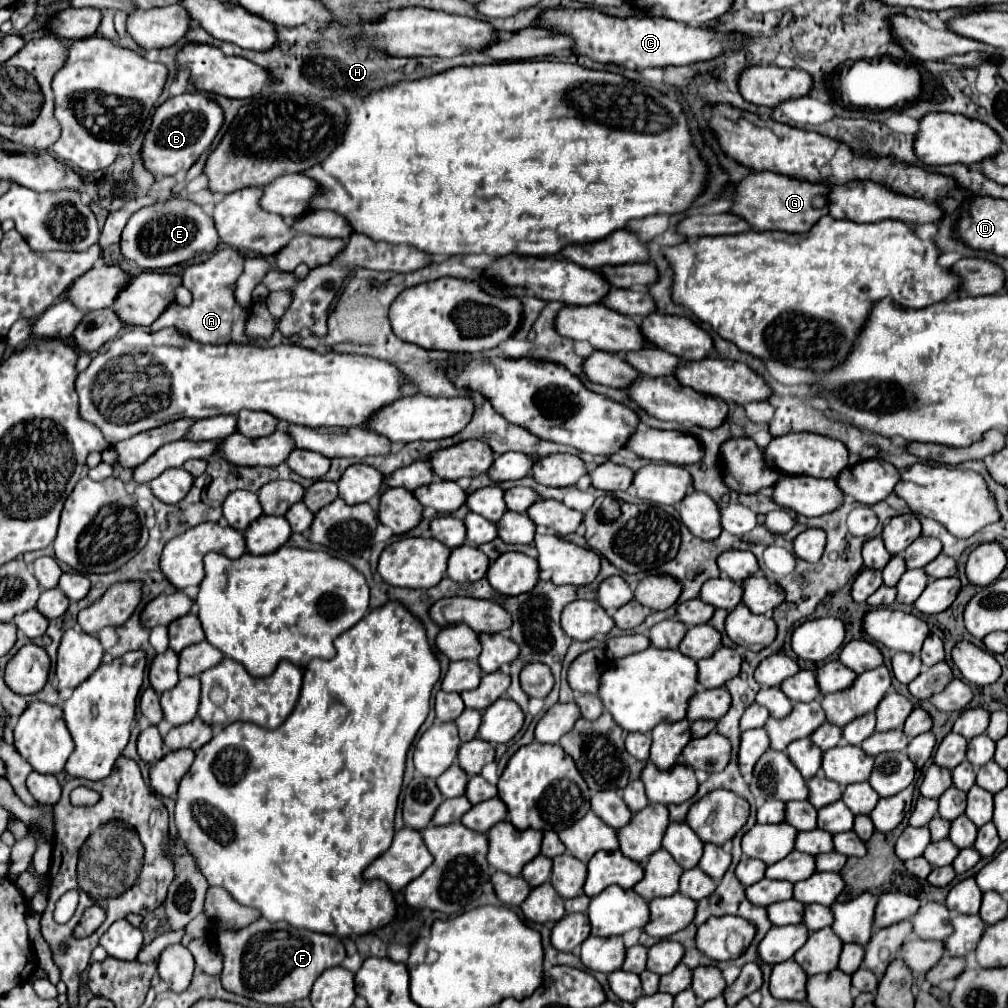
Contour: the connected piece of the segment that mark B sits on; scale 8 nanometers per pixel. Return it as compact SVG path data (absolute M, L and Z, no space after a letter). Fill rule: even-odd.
M185 93L171 97L153 115L153 123L145 135L143 159L145 167L155 175L175 175L189 167L207 151L223 125L223 109L205 93Z

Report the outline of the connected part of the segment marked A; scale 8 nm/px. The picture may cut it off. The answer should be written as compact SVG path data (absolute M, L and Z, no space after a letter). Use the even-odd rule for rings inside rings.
M221 249L213 253L207 261L191 265L183 273L183 285L191 291L193 303L189 307L181 307L177 303L171 303L165 313L151 325L153 331L159 331L163 327L175 327L179 333L191 337L199 343L249 343L245 335L245 323L249 319L249 311L243 309L237 301L229 285L237 281L237 277L243 273L243 257L235 249Z

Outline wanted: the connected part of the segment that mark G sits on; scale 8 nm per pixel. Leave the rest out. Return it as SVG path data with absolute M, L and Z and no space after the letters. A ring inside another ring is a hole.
M771 171L763 173L753 173L745 177L737 185L737 195L735 195L735 207L731 213L743 217L749 221L749 225L757 231L787 231L787 233L807 233L821 217L829 213L829 187L819 183L803 181L803 179L793 179L787 175L777 175ZM815 193L817 193L817 209L815 209Z

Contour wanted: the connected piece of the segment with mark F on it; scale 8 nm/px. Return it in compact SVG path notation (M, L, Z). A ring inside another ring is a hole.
M259 919L237 933L221 933L217 947L223 955L221 983L225 991L265 1005L285 1005L309 997L315 979L325 969L341 965L347 957L343 941L337 935L323 935L297 929L285 921L271 923L267 919Z

